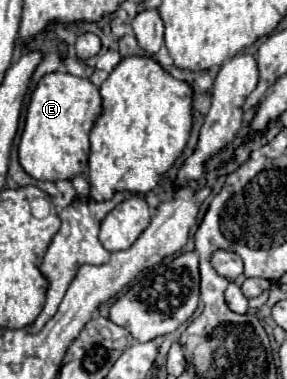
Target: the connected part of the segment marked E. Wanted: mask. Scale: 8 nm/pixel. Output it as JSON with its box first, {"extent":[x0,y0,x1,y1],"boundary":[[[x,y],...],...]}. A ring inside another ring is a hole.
{"extent":[20,72,102,180],"boundary":[[[52,72],[46,74],[36,90],[32,92],[28,114],[26,114],[26,126],[20,140],[20,164],[22,168],[36,180],[70,180],[74,176],[80,176],[88,170],[88,156],[90,156],[90,142],[88,134],[102,114],[102,98],[98,94],[98,88],[88,78],[78,78],[68,72]]]}

